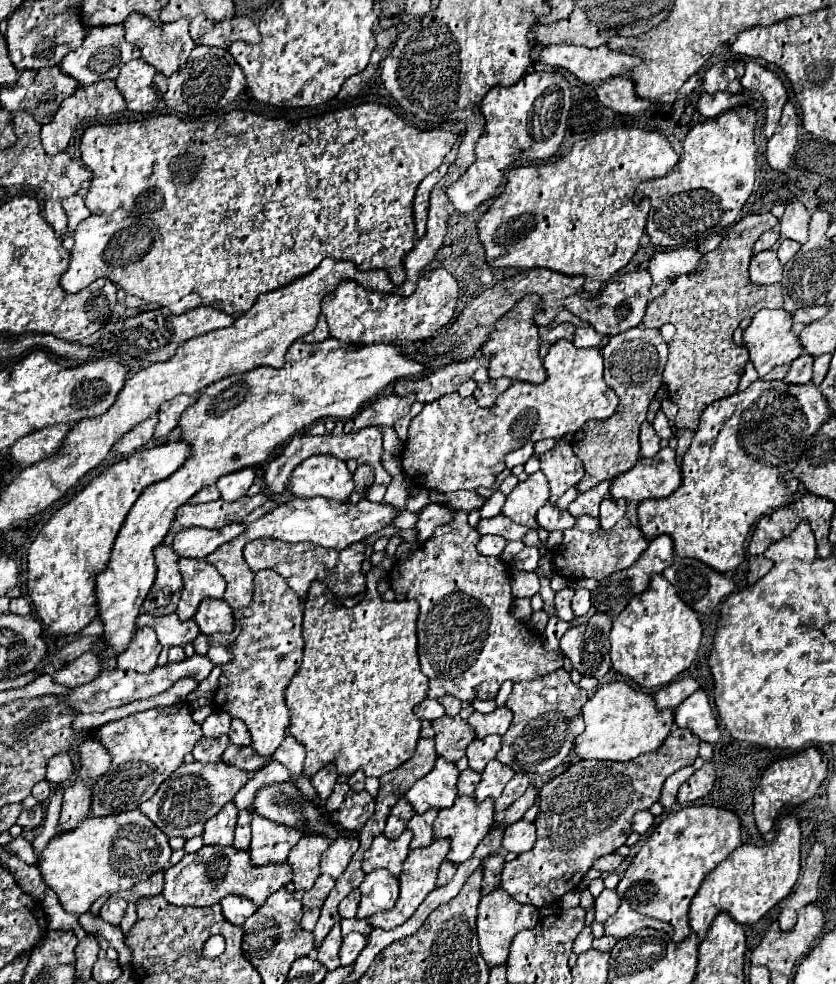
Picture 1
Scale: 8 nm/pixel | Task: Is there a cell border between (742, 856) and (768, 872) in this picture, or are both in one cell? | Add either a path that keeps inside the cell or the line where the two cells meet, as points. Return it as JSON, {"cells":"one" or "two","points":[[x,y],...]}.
{"cells":"one","points":[[755,865]]}

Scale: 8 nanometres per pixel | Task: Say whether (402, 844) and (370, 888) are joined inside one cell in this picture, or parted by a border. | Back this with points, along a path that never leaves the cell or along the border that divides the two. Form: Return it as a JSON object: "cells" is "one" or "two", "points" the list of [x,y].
{"cells":"two","points":[[365,874],[369,874],[370,872],[373,872],[377,869],[386,869],[388,872],[390,872],[392,876],[398,877]]}

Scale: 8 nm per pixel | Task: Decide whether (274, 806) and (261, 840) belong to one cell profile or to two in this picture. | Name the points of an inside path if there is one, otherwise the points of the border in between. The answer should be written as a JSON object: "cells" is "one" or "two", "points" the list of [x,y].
{"cells":"two","points":[[252,807],[254,807],[258,814],[274,822],[291,827],[304,825],[306,826],[305,833]]}

